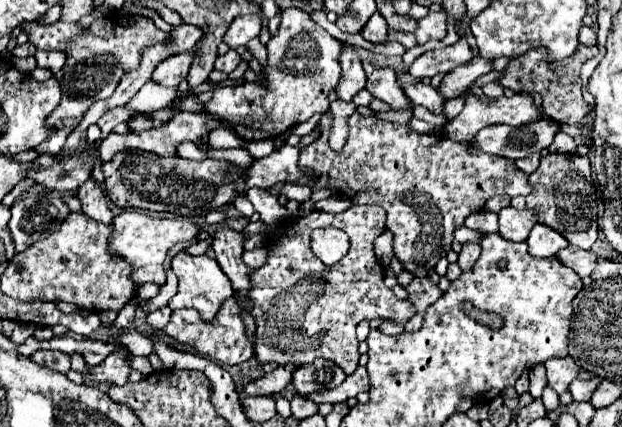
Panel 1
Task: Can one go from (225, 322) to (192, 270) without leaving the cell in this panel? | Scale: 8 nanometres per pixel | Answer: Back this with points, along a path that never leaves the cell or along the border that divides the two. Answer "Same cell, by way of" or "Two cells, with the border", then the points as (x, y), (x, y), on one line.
Two cells, with the border (173, 312), (187, 308), (195, 309), (205, 322), (212, 322), (213, 318), (216, 318), (220, 312), (224, 301), (234, 295)

